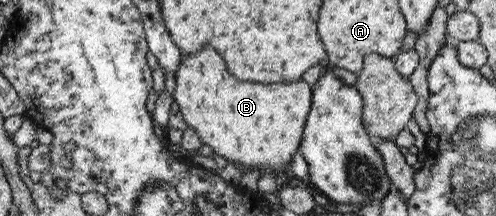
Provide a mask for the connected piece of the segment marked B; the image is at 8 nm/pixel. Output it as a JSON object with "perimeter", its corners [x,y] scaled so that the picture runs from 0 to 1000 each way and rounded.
{"perimeter":[[[413,213],[397,250],[393,241],[367,250],[351,338],[351,375],[347,431],[351,472],[363,500],[369,565],[393,602],[405,671],[421,676],[429,708],[454,731],[458,750],[474,750],[490,792],[506,782],[530,796],[556,792],[565,815],[571,778],[583,759],[603,685],[611,579],[627,500],[629,417],[617,380],[609,370],[587,389],[478,380],[458,343],[446,259],[421,213]]]}

